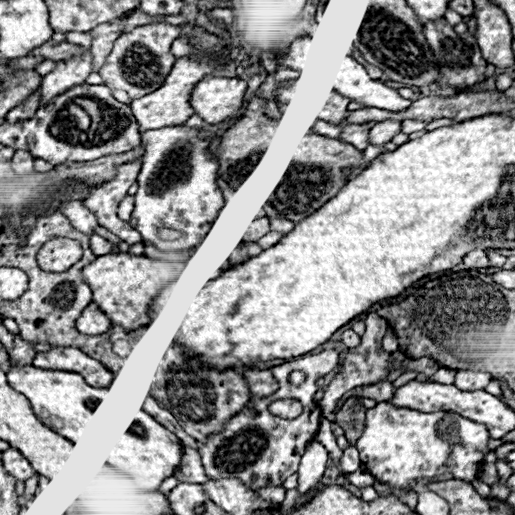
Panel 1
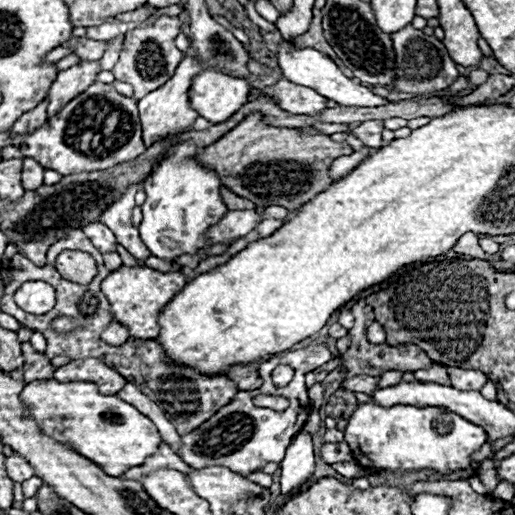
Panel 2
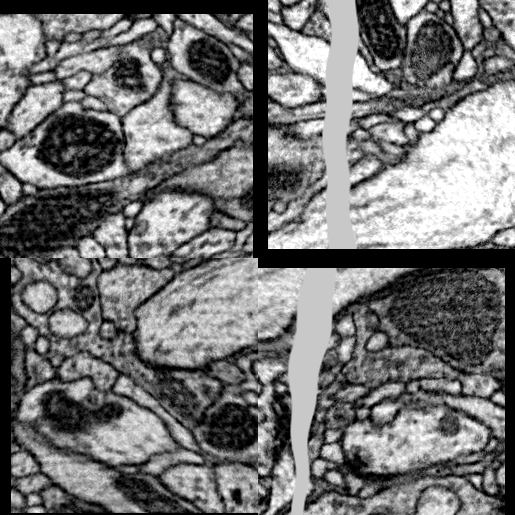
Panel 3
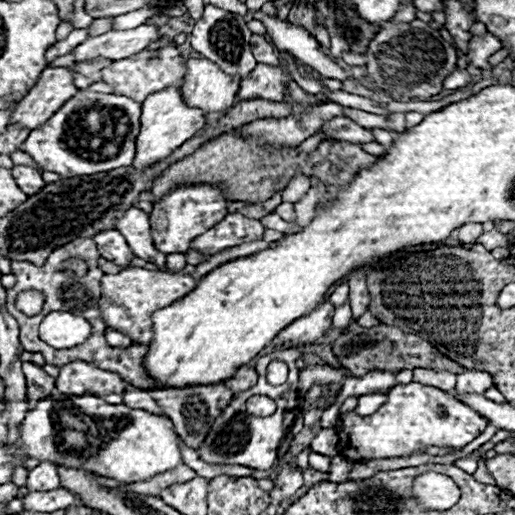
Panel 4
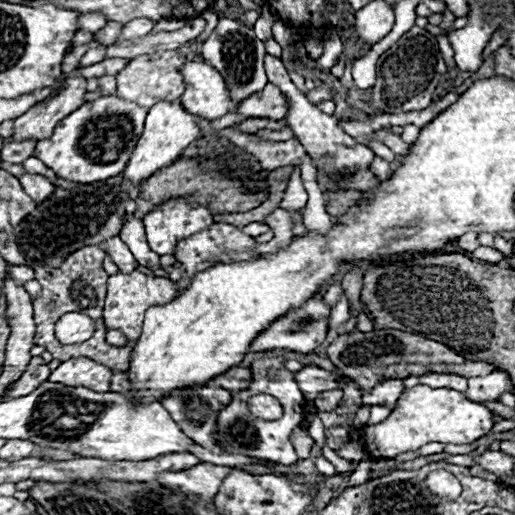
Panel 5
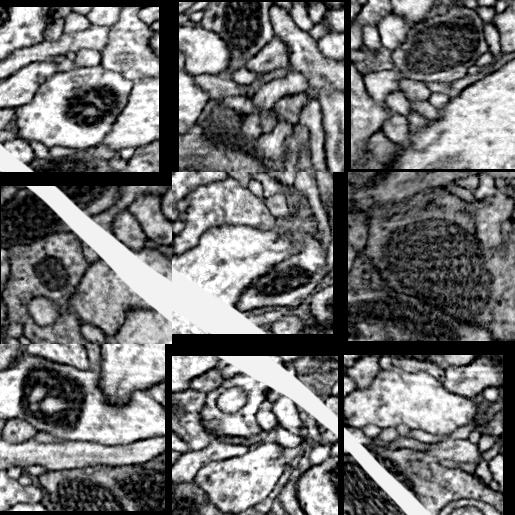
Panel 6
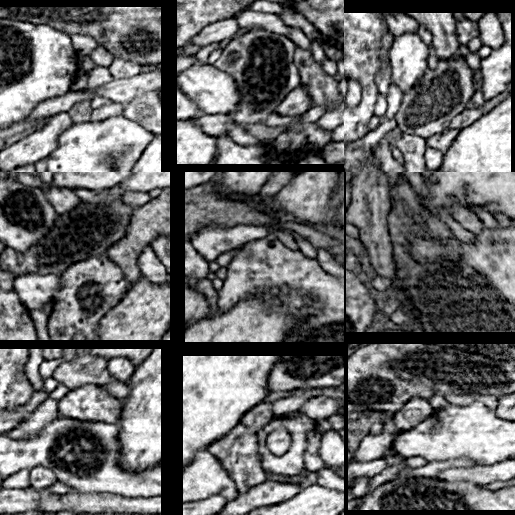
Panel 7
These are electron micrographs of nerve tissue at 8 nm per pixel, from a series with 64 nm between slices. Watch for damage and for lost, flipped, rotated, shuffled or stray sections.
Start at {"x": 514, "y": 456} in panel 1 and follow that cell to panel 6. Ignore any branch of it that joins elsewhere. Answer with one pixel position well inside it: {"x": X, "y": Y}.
{"x": 459, "y": 450}

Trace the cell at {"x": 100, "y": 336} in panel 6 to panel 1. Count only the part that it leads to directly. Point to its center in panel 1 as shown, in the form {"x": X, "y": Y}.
{"x": 93, "y": 323}

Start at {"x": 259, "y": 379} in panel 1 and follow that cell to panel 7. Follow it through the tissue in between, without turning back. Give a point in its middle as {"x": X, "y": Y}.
{"x": 261, "y": 416}

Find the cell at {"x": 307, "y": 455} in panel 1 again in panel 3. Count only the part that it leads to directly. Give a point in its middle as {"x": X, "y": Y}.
{"x": 287, "y": 481}

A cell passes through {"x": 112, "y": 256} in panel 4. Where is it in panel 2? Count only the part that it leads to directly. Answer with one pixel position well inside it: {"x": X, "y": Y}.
{"x": 101, "y": 237}

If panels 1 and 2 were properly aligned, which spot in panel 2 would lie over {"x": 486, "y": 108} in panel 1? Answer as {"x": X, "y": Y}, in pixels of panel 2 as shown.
{"x": 464, "y": 106}

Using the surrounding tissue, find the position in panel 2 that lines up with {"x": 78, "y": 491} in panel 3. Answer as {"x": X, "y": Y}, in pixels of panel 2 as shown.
{"x": 76, "y": 496}

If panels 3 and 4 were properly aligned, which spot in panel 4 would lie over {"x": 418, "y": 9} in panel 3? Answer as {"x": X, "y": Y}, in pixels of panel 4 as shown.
{"x": 398, "y": 10}

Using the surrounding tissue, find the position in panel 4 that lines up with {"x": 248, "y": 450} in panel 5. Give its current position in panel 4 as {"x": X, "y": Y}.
{"x": 234, "y": 454}

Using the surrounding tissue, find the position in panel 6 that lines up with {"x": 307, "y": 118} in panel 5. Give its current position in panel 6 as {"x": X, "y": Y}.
{"x": 320, "y": 68}

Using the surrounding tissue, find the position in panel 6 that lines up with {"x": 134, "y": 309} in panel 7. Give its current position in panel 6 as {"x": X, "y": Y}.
{"x": 93, "y": 292}

